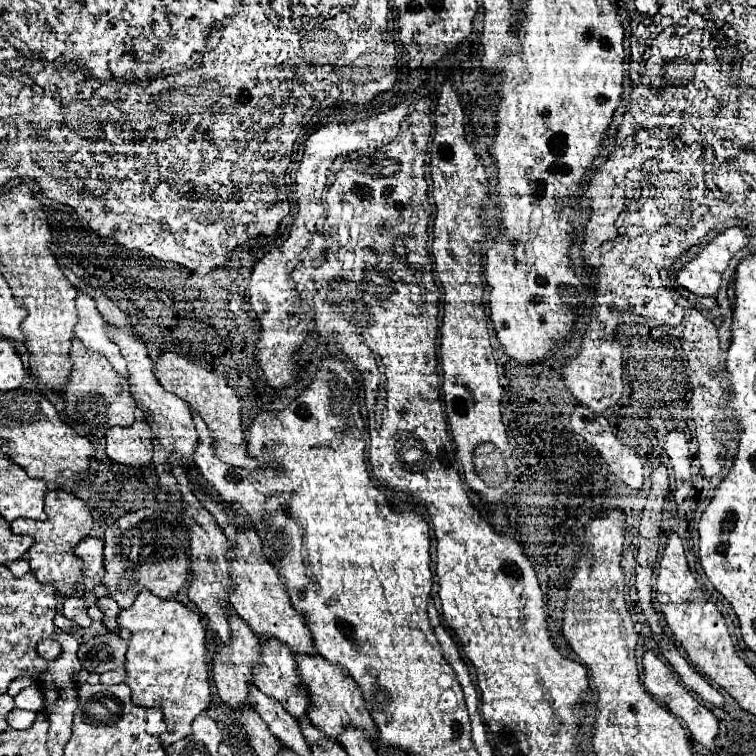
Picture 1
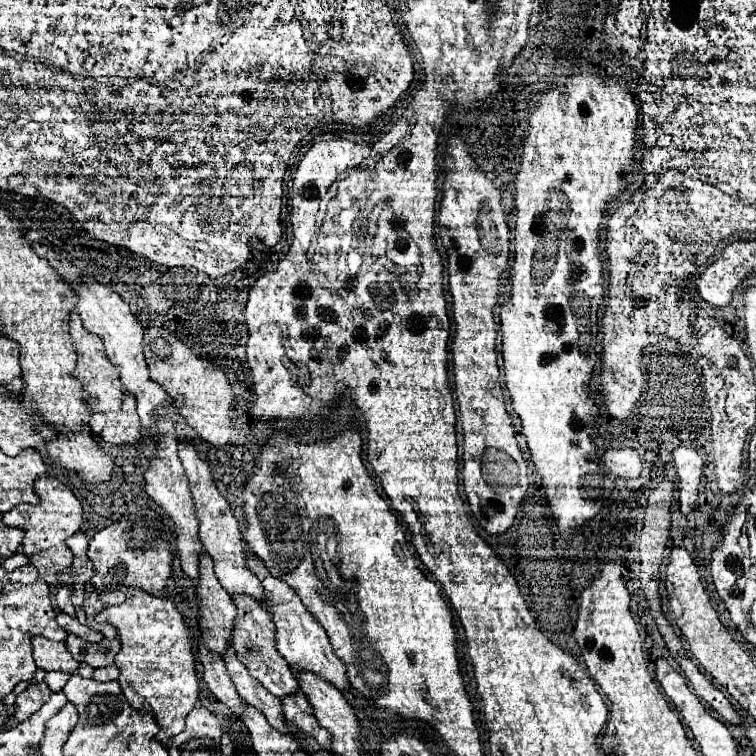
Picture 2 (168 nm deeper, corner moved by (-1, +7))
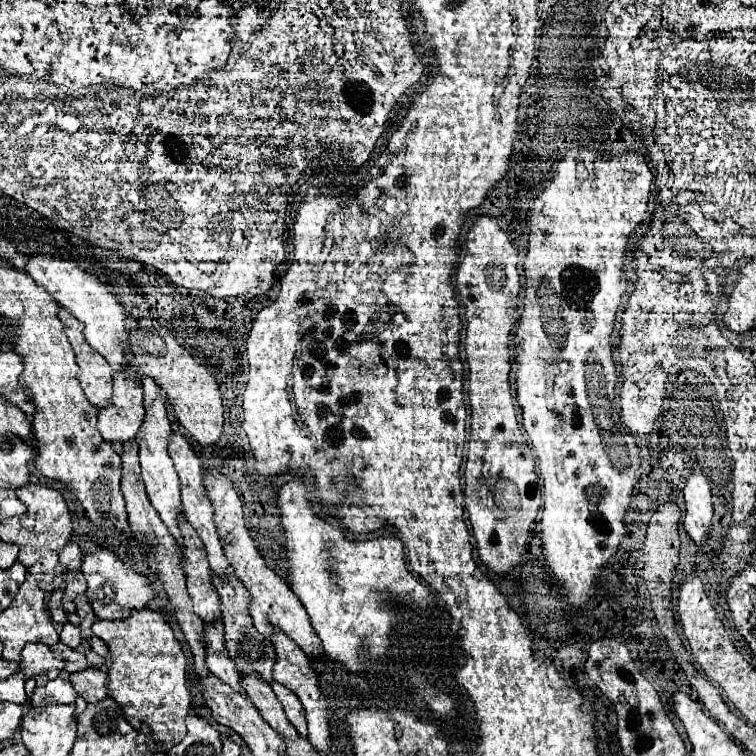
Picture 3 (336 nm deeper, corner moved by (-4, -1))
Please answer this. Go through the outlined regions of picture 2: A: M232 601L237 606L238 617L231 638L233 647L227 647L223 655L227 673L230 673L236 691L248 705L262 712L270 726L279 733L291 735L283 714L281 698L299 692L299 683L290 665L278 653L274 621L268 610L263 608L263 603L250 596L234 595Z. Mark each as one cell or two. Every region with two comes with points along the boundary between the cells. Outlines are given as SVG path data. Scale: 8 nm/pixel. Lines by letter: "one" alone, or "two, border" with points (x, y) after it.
A: two, border (233, 646), (237, 659), (245, 668), (271, 693), (280, 698)

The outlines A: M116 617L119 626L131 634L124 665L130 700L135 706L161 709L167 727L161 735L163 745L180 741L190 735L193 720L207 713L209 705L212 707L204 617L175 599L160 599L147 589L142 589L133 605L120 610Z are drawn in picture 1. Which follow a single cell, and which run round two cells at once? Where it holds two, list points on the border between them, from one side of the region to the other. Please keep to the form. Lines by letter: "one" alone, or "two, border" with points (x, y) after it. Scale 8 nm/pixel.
A: one

